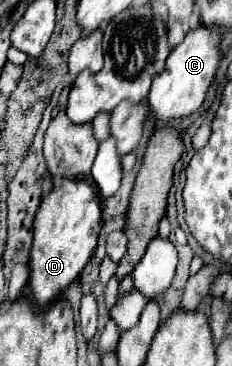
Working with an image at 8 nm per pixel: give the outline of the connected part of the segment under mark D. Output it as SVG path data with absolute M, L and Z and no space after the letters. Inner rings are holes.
M63 178L61 186L53 188L43 198L39 214L35 216L35 236L31 246L31 276L29 286L37 304L45 306L55 298L67 284L79 278L81 270L95 252L97 236L101 230L101 198L87 180Z

